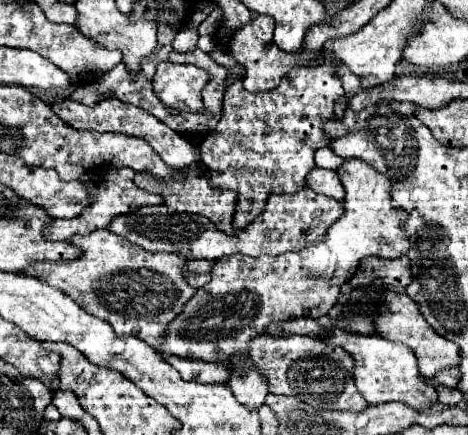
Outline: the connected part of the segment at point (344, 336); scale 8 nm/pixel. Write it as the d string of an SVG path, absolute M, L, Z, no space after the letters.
M336 327L332 329L332 335L328 337L328 341L334 345L340 345L344 351L352 353L352 357L356 361L354 383L370 405L400 401L400 403L416 407L418 411L424 411L438 401L436 389L430 383L426 383L426 379L420 375L416 357L412 355L412 351L408 347L386 341L380 335L374 335L374 337L352 335L352 333L346 333Z

